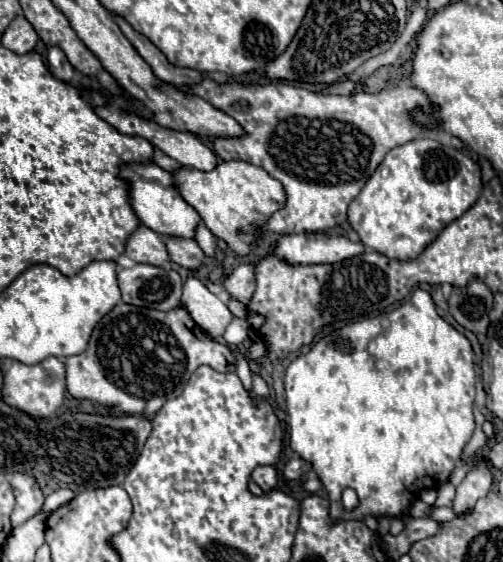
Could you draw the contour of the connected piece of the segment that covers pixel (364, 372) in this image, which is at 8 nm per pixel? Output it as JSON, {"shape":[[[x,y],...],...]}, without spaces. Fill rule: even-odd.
{"shape":[[[417,288],[411,296],[409,302],[401,304],[399,308],[379,314],[379,316],[369,316],[363,320],[356,320],[355,324],[347,324],[345,328],[337,330],[331,336],[323,336],[307,354],[295,358],[291,366],[285,372],[285,392],[286,392],[286,423],[289,427],[289,444],[291,448],[311,464],[311,470],[317,474],[321,480],[329,502],[331,502],[331,512],[337,516],[337,520],[365,520],[367,516],[373,518],[399,518],[409,512],[411,504],[419,498],[419,492],[423,488],[435,488],[441,478],[449,478],[451,472],[455,470],[455,464],[461,460],[463,448],[473,436],[475,430],[475,420],[473,420],[473,404],[475,404],[475,364],[473,364],[473,348],[471,342],[457,332],[451,324],[447,324],[437,312],[435,304],[429,296],[429,292]],[[345,488],[353,488],[359,496],[359,504],[353,510],[347,510],[341,502],[341,494]]]}

